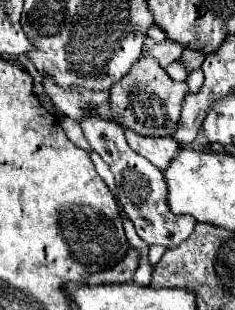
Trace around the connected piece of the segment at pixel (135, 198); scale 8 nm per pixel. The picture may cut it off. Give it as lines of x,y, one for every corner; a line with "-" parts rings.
89,115
89,119
81,119
81,127
93,151
97,151
113,171
119,189
119,201
123,203
125,213
131,217
141,241
145,241
147,245
163,245
169,249
185,241
193,233
197,221
189,215
173,215
169,211
165,203
163,173
155,165
151,165
145,157
131,151
131,147
125,141
123,127
119,123
105,123
105,119
97,119
97,115

